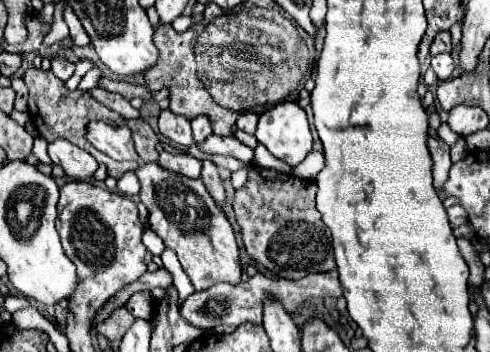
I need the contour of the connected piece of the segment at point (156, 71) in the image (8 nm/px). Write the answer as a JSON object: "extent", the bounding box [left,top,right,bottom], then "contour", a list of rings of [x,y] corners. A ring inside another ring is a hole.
{"extent":[144,27,238,135],"contour":[[[158,27],[154,33],[154,43],[160,51],[160,59],[158,63],[148,69],[144,73],[144,81],[148,85],[150,91],[160,91],[162,87],[170,89],[170,111],[176,115],[182,115],[186,119],[194,119],[198,115],[206,115],[210,119],[212,125],[212,133],[214,135],[232,135],[230,127],[236,123],[238,115],[236,111],[230,111],[226,107],[220,107],[210,93],[204,89],[202,81],[196,75],[196,59],[194,59],[194,49],[188,49],[190,45],[194,45],[192,41],[192,31],[186,31],[186,35],[182,33],[174,33],[172,27]]]}

